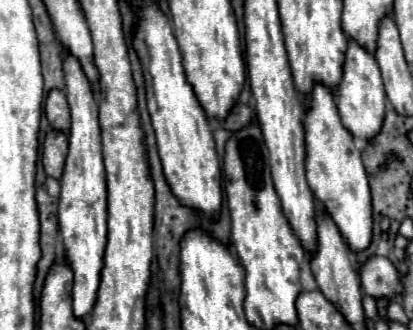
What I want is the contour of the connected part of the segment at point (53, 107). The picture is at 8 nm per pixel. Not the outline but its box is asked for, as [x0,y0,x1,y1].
[44,89,70,131]

